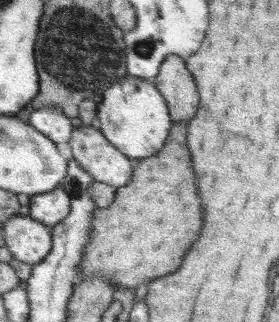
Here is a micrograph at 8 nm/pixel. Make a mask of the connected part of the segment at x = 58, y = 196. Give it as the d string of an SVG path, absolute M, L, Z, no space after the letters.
M59 186L49 193L33 195L28 207L31 218L47 226L59 225L71 212L71 196Z

